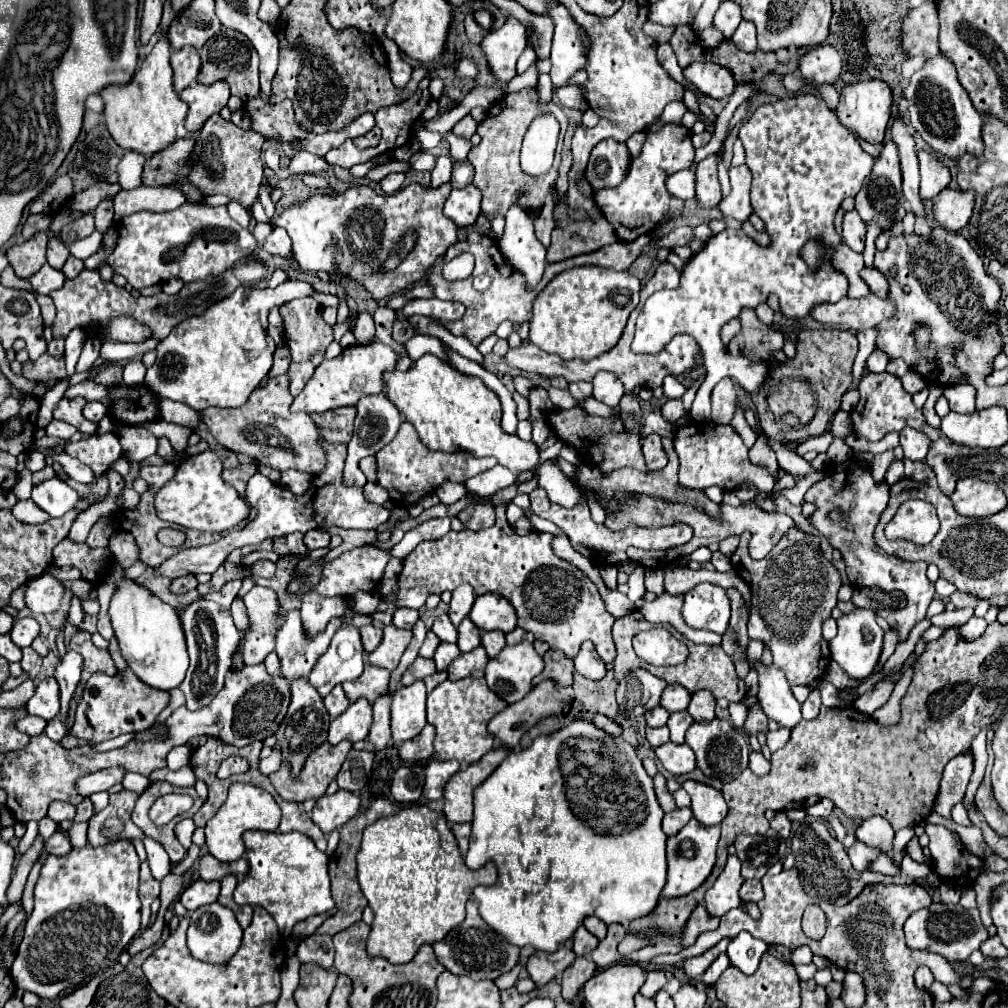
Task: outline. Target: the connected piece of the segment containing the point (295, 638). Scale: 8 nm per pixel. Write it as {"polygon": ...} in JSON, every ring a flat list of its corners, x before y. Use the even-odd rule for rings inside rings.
{"polygon":[[330,619,324,631,308,637,302,623,282,623,276,635,276,653,282,661,282,675,286,679,308,677,316,659,328,649,332,635,340,627,340,619]]}

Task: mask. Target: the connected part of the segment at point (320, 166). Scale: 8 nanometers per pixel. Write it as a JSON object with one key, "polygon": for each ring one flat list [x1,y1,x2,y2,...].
{"polygon":[[302,151,302,153,298,153,298,155,292,159,288,171,290,171,290,173,300,173,300,175,304,175,304,173,320,173,320,171,326,171,328,167,330,167,330,165,328,165,322,157]]}

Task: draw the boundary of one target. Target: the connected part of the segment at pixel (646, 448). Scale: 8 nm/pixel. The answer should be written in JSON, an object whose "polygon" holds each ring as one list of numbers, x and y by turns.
{"polygon":[[646,435,642,439,642,453,646,457,646,467,650,471,662,469,668,463,668,457,666,457,666,453,662,449,662,443,660,443,658,435]]}

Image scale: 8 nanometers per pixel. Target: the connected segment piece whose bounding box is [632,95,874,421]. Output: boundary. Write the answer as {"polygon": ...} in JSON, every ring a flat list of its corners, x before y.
{"polygon":[[798,95,790,99,780,99,772,105,762,105,756,109,756,113,740,127,740,141,746,149,746,165,752,171,752,207,756,215,764,221,766,233,770,235,772,243,768,247,756,245,750,237,746,237,744,231,738,229,724,229,722,233,714,235,704,249,694,255,680,277,680,287,672,291,658,291,648,297,644,303,638,319,636,319,636,337,632,343,632,351,636,353,656,353,666,347,666,343,672,341,678,333,688,333,696,339,696,343,704,351,704,367,708,371,704,382,696,392,690,416,694,421,709,421,711,415,710,395,716,383,730,375,738,381,740,387,744,387,748,393,756,393,769,369,766,362,754,363,744,355,731,355,720,338,720,329,730,319,738,317,738,313,744,307,756,307,766,301,770,293,776,293,780,299,780,309,786,317,806,317,814,303,836,303,842,297,846,297,848,291,848,279,834,271,828,263,824,263,820,269,812,271,800,257,802,245,808,241,808,237,822,239,828,245,842,243,840,235,834,231,834,215,840,207,840,203,846,197,854,197,866,175,872,171,874,159,864,153,860,143,854,135,850,135,844,125,838,123,836,113,826,107,824,99,818,95]]}

